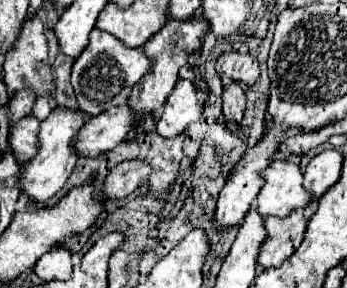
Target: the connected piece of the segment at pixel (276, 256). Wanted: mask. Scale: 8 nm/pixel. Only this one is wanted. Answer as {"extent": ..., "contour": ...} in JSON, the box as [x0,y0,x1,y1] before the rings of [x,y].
{"extent":[258,209,306,269],"contour":[[[296,209],[288,217],[266,217],[268,241],[262,245],[258,263],[264,269],[282,265],[302,243],[306,233],[306,217],[302,209]]]}

